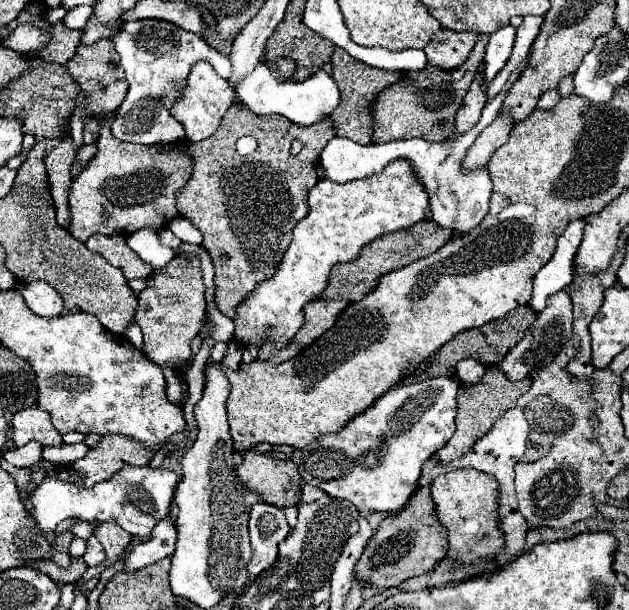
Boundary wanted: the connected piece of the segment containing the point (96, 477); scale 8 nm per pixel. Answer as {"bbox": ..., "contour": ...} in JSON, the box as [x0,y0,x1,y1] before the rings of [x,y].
{"bbox":[25,433,165,497],"contour":[[[107,433],[107,435],[101,437],[99,445],[91,447],[89,453],[87,453],[83,459],[77,459],[77,461],[71,463],[71,465],[55,465],[55,463],[49,463],[49,461],[43,459],[43,461],[35,463],[33,467],[29,467],[31,479],[29,479],[29,483],[25,485],[25,495],[29,497],[29,495],[35,491],[35,487],[45,481],[45,477],[57,477],[57,479],[61,479],[61,481],[71,481],[71,479],[73,479],[73,483],[79,483],[79,481],[81,481],[85,487],[93,487],[95,483],[101,483],[101,481],[111,479],[117,471],[121,471],[123,465],[135,465],[135,467],[149,465],[149,461],[155,457],[155,453],[161,451],[163,447],[165,447],[165,445],[151,449],[151,447],[145,447],[145,443],[141,443],[141,441],[137,441],[137,439],[129,437],[129,435]]]}

